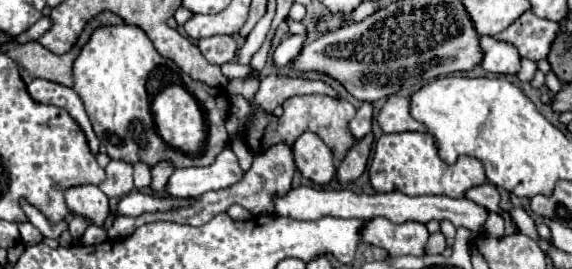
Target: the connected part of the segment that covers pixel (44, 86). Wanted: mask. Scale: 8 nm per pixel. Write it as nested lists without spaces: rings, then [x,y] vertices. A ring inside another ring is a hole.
[[[36,78],[36,80],[32,80],[32,82],[28,84],[28,92],[30,92],[30,96],[32,96],[36,102],[52,104],[52,106],[64,108],[64,110],[80,124],[80,128],[84,130],[92,152],[98,154],[100,142],[98,142],[98,138],[94,136],[94,132],[92,132],[92,124],[90,124],[88,116],[86,116],[84,104],[82,104],[80,96],[74,92],[74,88],[68,88],[68,86],[64,86],[64,84],[52,82],[52,80]]]

